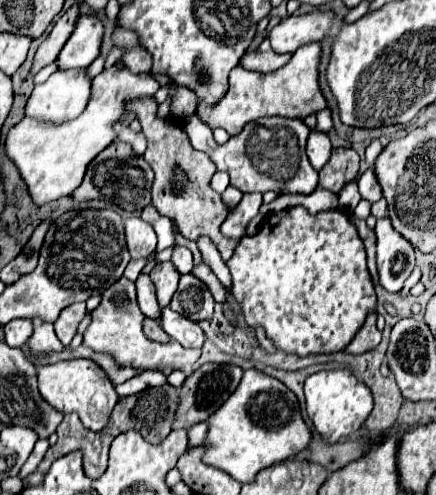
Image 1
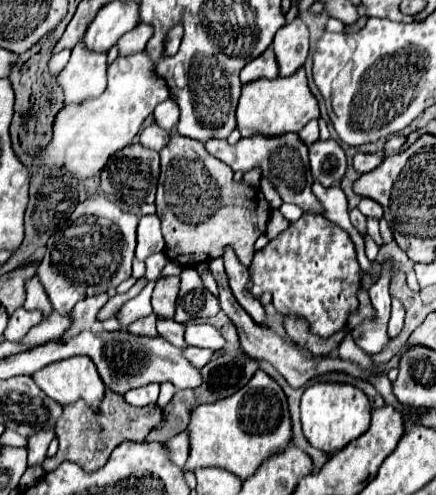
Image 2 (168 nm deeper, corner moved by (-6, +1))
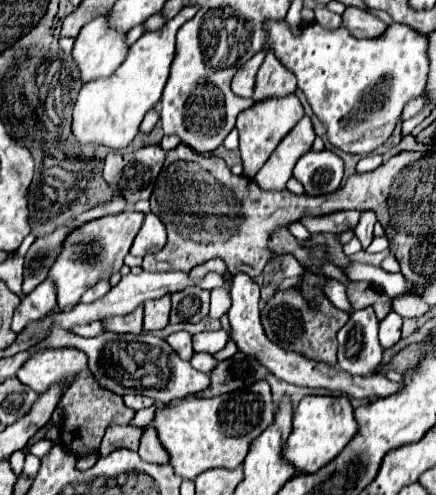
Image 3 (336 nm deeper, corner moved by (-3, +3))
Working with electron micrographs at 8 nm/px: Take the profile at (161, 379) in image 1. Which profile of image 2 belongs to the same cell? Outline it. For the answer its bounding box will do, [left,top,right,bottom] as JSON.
[125,384,159,406]

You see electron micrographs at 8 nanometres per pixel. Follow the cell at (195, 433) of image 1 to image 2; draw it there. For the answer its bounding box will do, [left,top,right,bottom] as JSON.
[163,432,189,468]

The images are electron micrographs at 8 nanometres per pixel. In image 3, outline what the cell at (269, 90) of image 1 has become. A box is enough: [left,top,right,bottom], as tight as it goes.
[236,94,304,178]

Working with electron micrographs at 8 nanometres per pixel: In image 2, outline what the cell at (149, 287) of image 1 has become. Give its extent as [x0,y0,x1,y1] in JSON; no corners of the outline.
[157,320,187,348]

